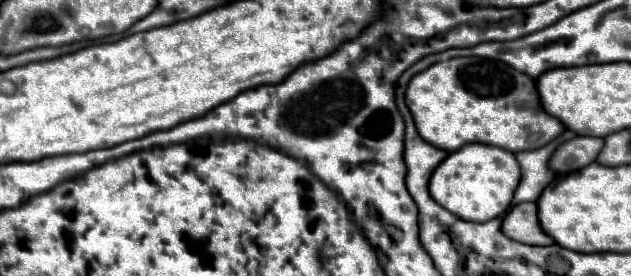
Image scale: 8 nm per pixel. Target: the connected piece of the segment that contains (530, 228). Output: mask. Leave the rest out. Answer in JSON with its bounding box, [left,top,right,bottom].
[503,203,555,245]

